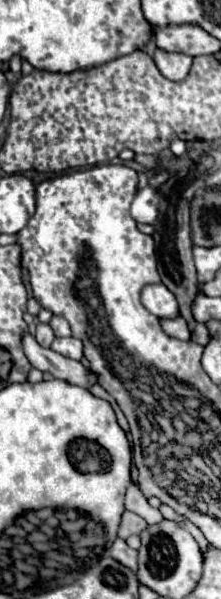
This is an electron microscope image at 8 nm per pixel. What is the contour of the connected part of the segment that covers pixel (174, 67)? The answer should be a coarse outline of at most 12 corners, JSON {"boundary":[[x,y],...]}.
{"boundary":[[156,47],[154,63],[164,77],[182,81],[192,59]]}

